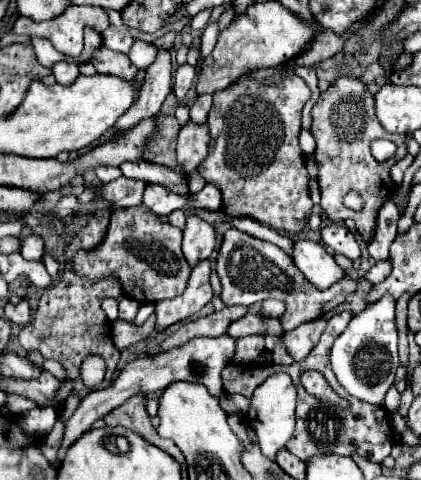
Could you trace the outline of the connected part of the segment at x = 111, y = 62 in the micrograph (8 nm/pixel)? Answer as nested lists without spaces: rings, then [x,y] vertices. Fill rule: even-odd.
[[[99,47],[93,53],[91,63],[97,69],[97,73],[117,75],[117,77],[123,77],[123,79],[133,79],[137,75],[137,67],[129,61],[127,55],[111,51],[107,47]]]

